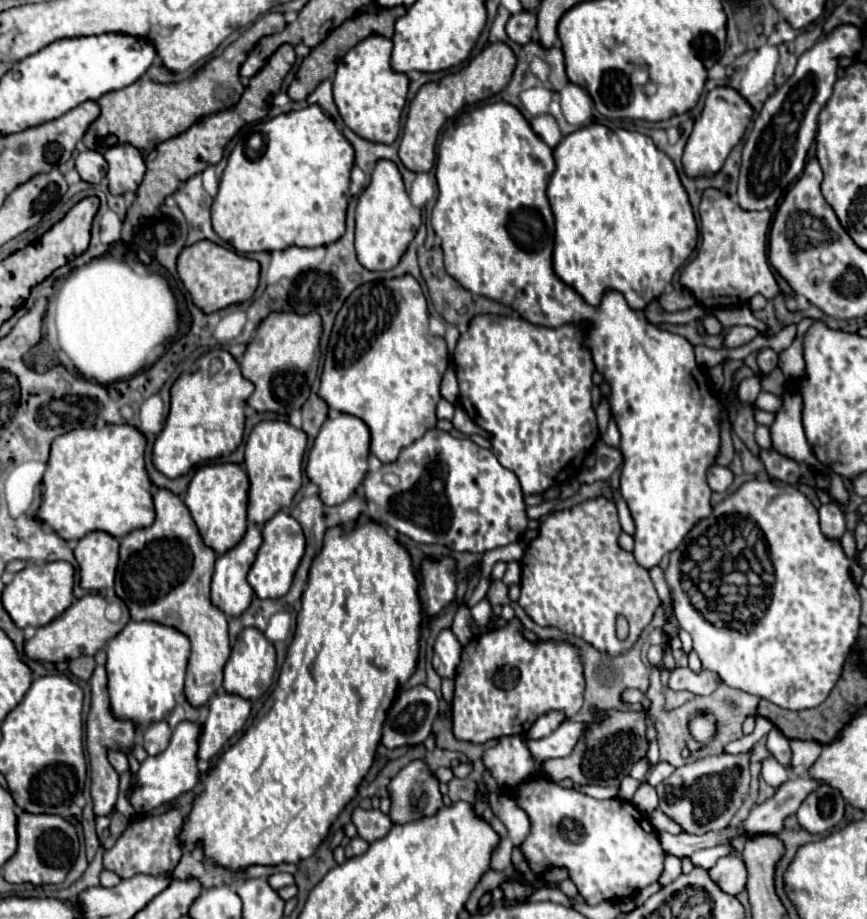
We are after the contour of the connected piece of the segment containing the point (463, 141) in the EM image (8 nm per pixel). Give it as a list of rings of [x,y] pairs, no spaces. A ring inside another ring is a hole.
[[[500,101],[500,103],[492,103],[492,105],[484,105],[484,107],[476,107],[468,113],[462,113],[454,125],[450,125],[444,135],[442,135],[442,141],[440,141],[440,149],[438,149],[438,159],[436,159],[436,181],[438,181],[438,199],[436,199],[436,205],[434,205],[434,211],[432,211],[432,229],[436,231],[436,235],[442,239],[442,251],[444,251],[444,265],[446,265],[446,271],[448,275],[452,275],[464,289],[476,293],[476,295],[484,295],[488,299],[494,299],[502,305],[508,305],[512,309],[516,309],[526,321],[534,323],[534,325],[542,325],[542,327],[552,327],[552,325],[564,325],[564,323],[572,323],[572,325],[582,325],[582,331],[584,331],[584,347],[590,351],[592,355],[592,361],[594,361],[594,367],[596,371],[604,377],[604,381],[610,385],[610,397],[608,397],[608,403],[610,403],[610,411],[612,411],[612,417],[616,419],[618,423],[618,431],[620,431],[620,451],[622,451],[622,457],[624,457],[624,463],[622,463],[622,473],[620,473],[620,493],[624,497],[624,501],[628,503],[628,509],[632,513],[632,519],[634,519],[634,525],[636,525],[636,531],[634,531],[634,541],[636,541],[636,547],[634,547],[634,557],[638,561],[638,565],[642,565],[644,569],[650,569],[654,565],[658,565],[658,561],[668,555],[670,551],[674,551],[682,539],[690,533],[692,527],[696,527],[702,519],[710,517],[712,513],[712,505],[710,505],[710,497],[712,497],[712,489],[708,487],[708,481],[706,481],[706,471],[714,465],[718,453],[720,453],[720,421],[722,421],[722,413],[724,413],[724,405],[722,405],[722,399],[718,397],[718,393],[714,389],[710,389],[710,379],[708,379],[708,373],[706,369],[702,369],[696,359],[694,359],[694,347],[680,335],[676,333],[670,333],[670,331],[664,331],[656,325],[652,325],[646,317],[644,317],[644,311],[636,311],[636,309],[630,309],[624,295],[614,291],[614,289],[608,289],[604,291],[602,295],[602,301],[598,307],[592,307],[588,305],[570,285],[566,285],[564,281],[560,281],[560,277],[554,273],[552,269],[552,249],[554,249],[554,215],[552,215],[552,209],[550,209],[550,203],[548,203],[548,197],[546,197],[546,187],[548,187],[548,181],[554,173],[554,157],[552,157],[552,149],[532,131],[532,127],[528,125],[528,121],[524,119],[524,115]]]

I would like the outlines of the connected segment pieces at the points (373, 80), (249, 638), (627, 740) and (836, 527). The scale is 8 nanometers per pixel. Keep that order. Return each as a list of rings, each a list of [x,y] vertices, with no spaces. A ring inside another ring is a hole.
[[[372,35],[360,41],[354,49],[350,49],[344,55],[332,81],[334,103],[344,123],[360,137],[386,145],[398,137],[402,109],[406,105],[406,93],[408,93],[408,77],[392,71],[390,53],[392,53],[392,41],[380,35]]]
[[[248,627],[238,635],[238,641],[232,649],[232,659],[228,659],[228,663],[224,667],[224,691],[240,695],[248,701],[256,701],[272,685],[274,671],[276,671],[274,645],[264,637],[264,633],[260,633],[254,627]]]
[[[612,711],[608,717],[598,717],[594,721],[606,721],[602,729],[590,729],[582,741],[578,741],[572,755],[564,759],[550,759],[544,763],[544,771],[552,781],[572,779],[578,785],[600,785],[600,787],[614,787],[630,773],[632,765],[646,755],[648,741],[646,741],[646,715],[632,711]]]
[[[832,501],[826,505],[820,505],[820,527],[824,531],[824,535],[832,537],[832,539],[840,539],[846,531],[846,523],[844,523],[844,513],[840,511],[840,507]]]

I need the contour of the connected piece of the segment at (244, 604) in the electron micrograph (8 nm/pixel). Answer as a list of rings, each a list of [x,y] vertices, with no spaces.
[[[250,523],[248,529],[246,529],[246,535],[242,537],[242,541],[226,551],[224,555],[220,555],[216,559],[216,571],[214,571],[214,577],[212,577],[212,603],[214,607],[218,607],[226,617],[240,617],[244,615],[244,611],[250,607],[252,603],[252,597],[254,597],[254,591],[252,587],[248,585],[246,581],[246,575],[250,571],[250,565],[254,563],[256,559],[256,553],[260,549],[260,543],[262,543],[262,533],[260,533],[260,527]]]

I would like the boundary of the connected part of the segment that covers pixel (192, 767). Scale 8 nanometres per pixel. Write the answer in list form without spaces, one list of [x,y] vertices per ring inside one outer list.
[[[182,721],[172,731],[170,745],[162,753],[154,755],[154,757],[146,757],[146,761],[140,763],[140,769],[134,777],[134,781],[130,783],[130,795],[128,795],[128,801],[132,803],[136,813],[152,811],[152,809],[176,799],[178,795],[194,789],[194,785],[200,781],[200,771],[196,767],[198,733],[200,733],[200,727],[196,727],[194,723],[188,723],[188,721]]]

